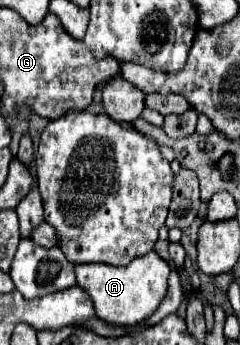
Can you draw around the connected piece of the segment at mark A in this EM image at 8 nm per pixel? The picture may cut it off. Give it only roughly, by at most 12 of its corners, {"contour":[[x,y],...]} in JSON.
{"contour":[[154,250],[128,266],[76,266],[76,286],[108,324],[148,318],[170,266]]}

